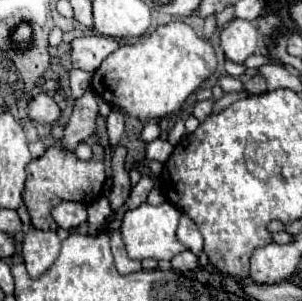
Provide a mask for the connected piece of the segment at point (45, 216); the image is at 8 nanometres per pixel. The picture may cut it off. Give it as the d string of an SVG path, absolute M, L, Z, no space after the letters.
M49 146L43 156L27 164L27 182L25 182L23 202L29 210L31 224L39 230L57 230L51 218L51 208L57 206L59 202L81 202L85 206L93 204L103 194L105 178L107 176L105 176L103 162L95 162L95 160L83 162L73 152L65 152L65 148L61 146Z

